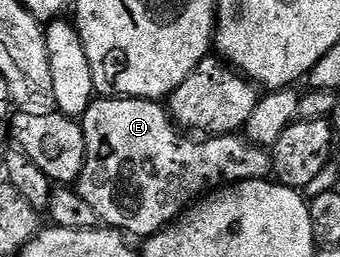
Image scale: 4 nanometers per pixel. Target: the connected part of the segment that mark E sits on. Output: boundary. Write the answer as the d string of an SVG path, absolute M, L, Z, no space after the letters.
M94 98L93 104L85 110L83 126L85 164L75 190L81 194L83 201L88 201L95 208L97 218L104 226L129 237L156 235L162 227L168 227L190 204L200 200L206 193L222 185L242 183L245 179L269 179L273 171L272 154L248 137L237 133L190 137L174 123L173 116L160 102L151 99Z

